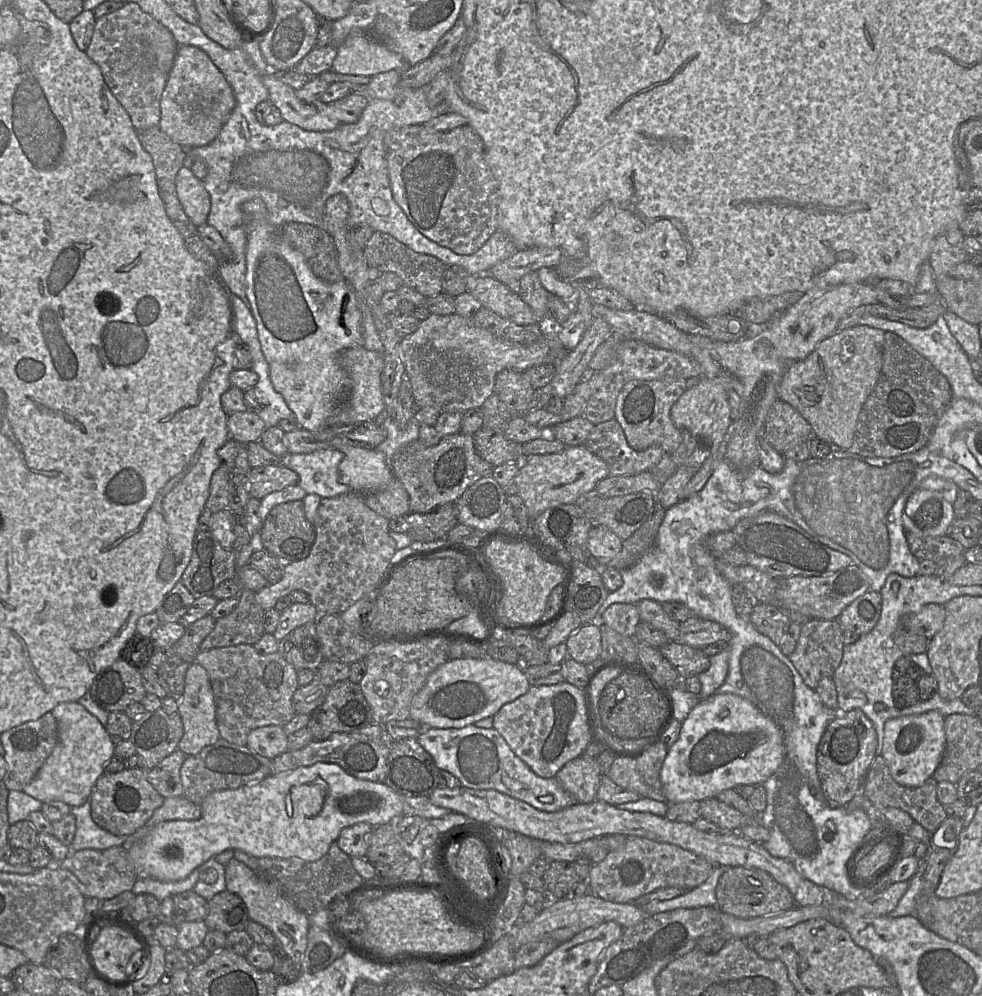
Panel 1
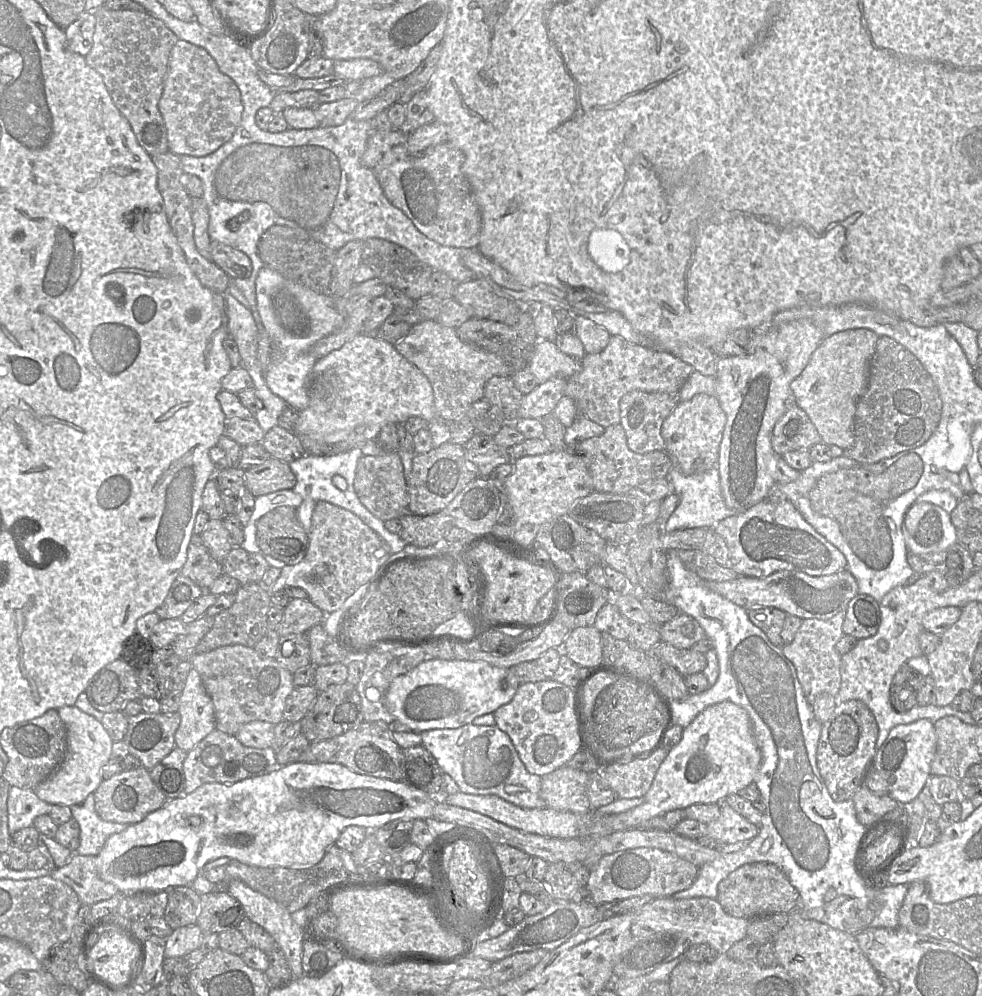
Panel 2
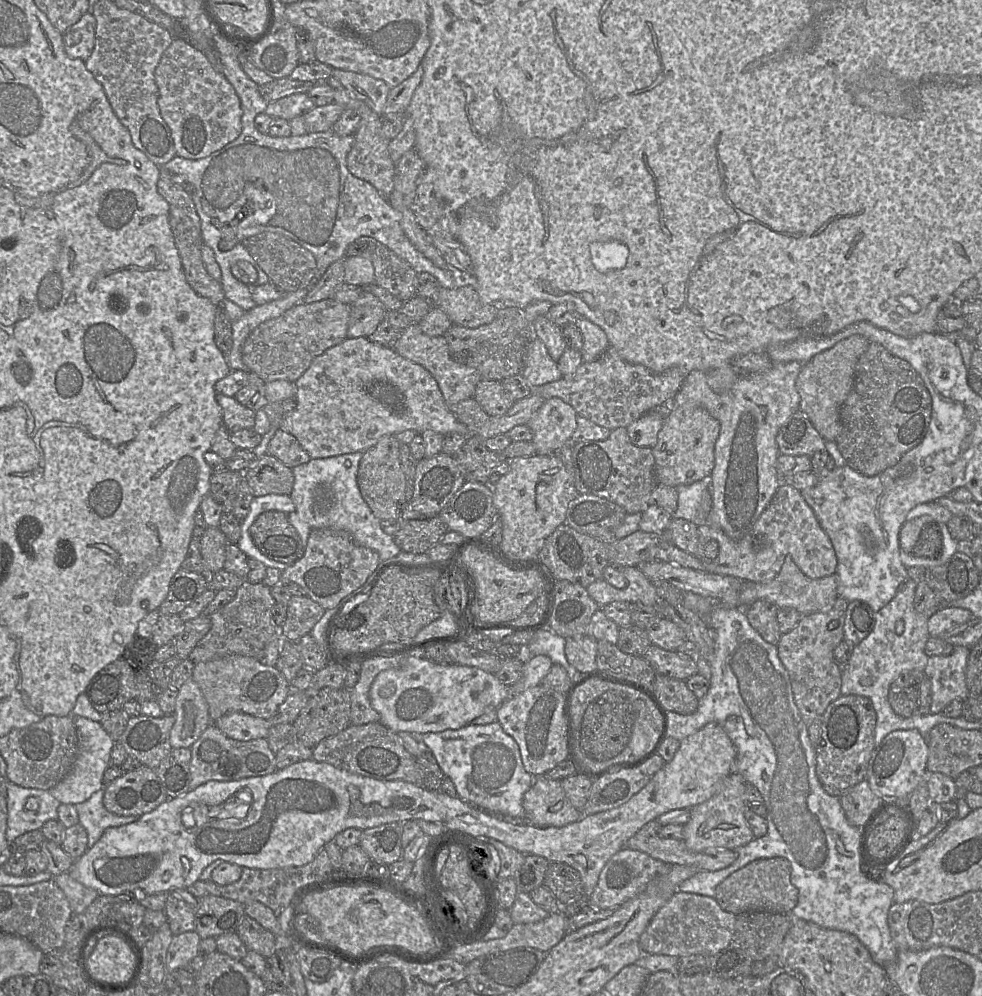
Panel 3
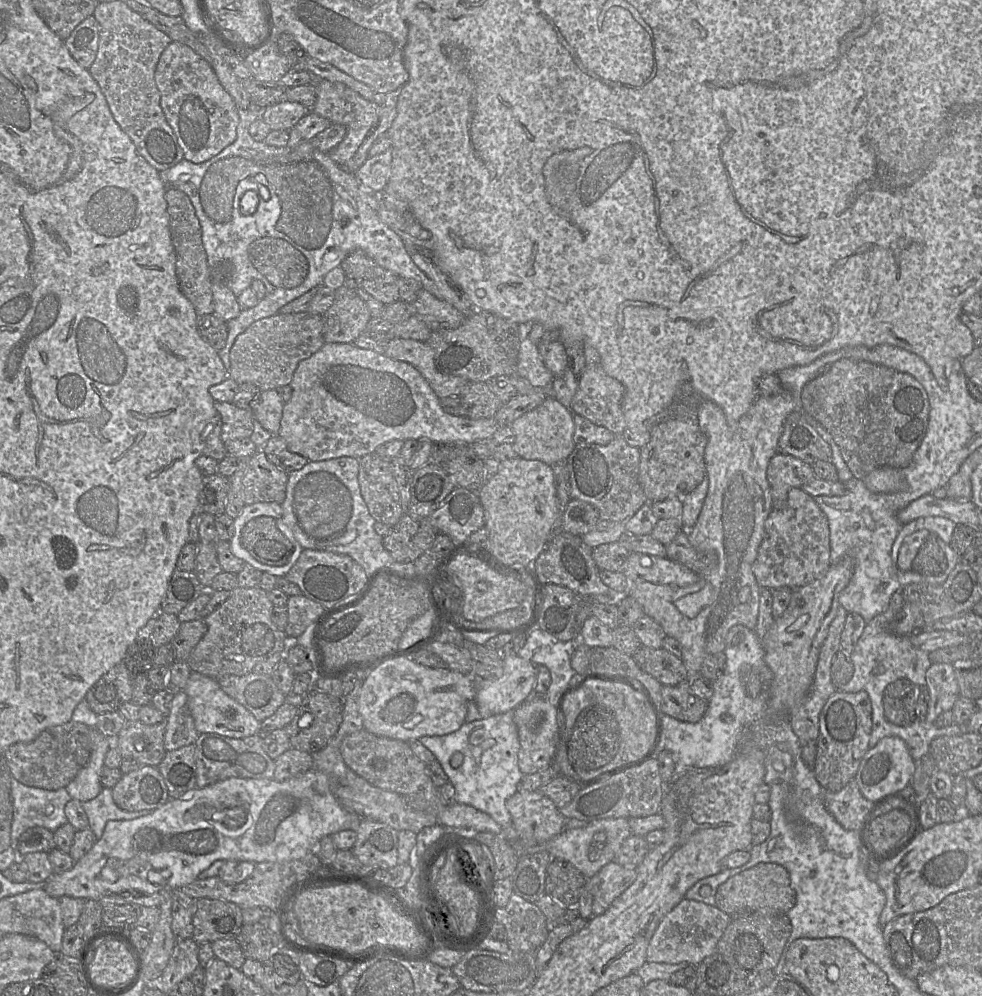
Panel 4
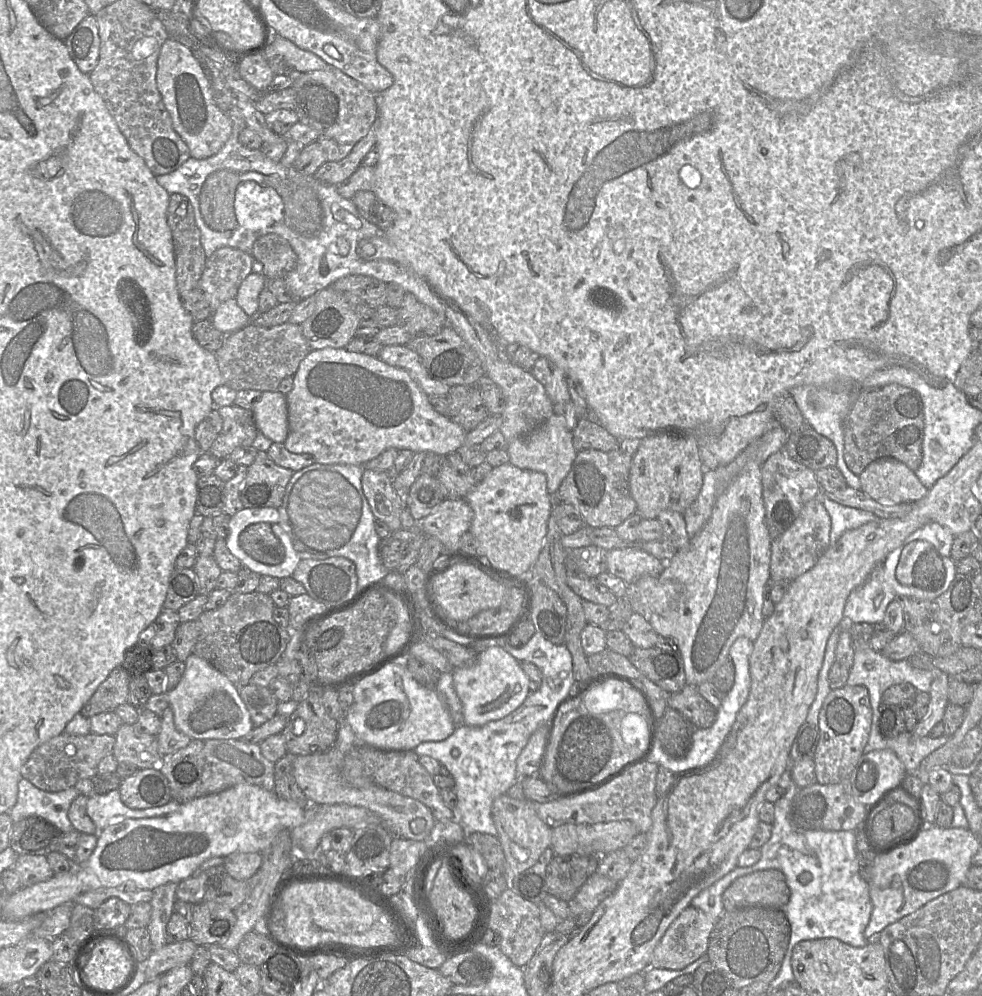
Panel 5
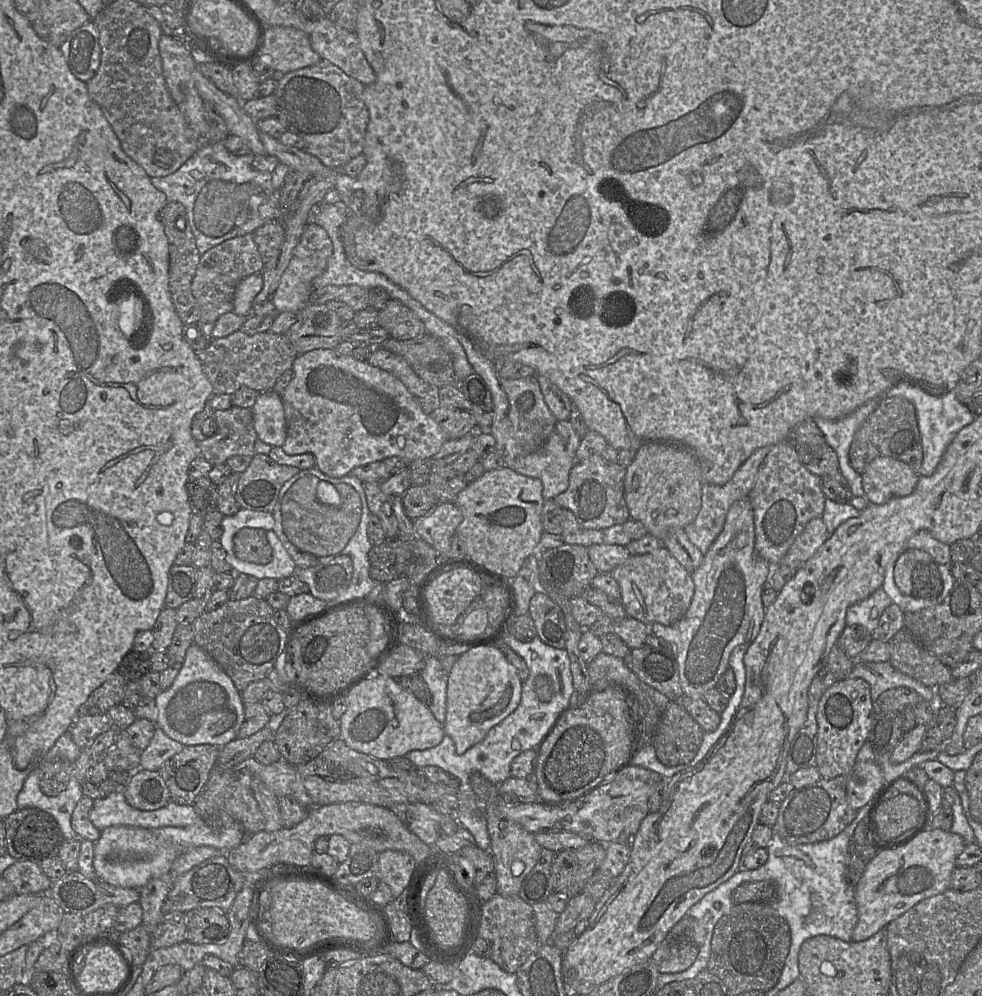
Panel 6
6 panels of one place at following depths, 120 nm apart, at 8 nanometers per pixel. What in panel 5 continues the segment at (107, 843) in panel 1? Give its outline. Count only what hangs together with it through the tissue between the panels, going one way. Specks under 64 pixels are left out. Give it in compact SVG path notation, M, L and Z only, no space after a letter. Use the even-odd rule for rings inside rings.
M115 789L103 795L90 795L87 802L87 814L95 824L97 831L102 831L109 825L125 819L144 819L169 815L176 812L181 804L171 799L163 806L130 809L121 801L119 789Z

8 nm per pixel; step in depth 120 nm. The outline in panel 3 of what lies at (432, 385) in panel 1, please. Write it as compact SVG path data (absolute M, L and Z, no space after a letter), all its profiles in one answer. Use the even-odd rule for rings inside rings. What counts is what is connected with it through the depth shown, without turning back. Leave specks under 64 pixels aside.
M413 323L402 331L393 348L400 356L424 367L436 380L448 408L458 402L474 397L475 388L482 380L479 372L471 367L457 363L449 353L447 340L442 336L428 336L422 332L418 323Z

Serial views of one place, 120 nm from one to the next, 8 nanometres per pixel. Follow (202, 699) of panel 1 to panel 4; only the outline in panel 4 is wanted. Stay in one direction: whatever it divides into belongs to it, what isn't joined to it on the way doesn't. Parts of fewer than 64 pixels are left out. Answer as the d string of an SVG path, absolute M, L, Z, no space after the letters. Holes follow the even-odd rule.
M181 690L175 693L169 715L166 717L164 748L173 751L181 747L195 744L198 731L191 716L186 693Z

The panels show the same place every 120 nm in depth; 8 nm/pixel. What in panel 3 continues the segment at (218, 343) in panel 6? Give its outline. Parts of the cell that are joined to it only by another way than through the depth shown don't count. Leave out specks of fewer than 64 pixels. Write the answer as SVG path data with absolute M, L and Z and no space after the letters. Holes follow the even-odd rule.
M334 299L293 306L250 333L242 347L242 362L246 367L243 371L254 373L265 383L275 380L295 383L314 358L347 338L349 317L350 304Z

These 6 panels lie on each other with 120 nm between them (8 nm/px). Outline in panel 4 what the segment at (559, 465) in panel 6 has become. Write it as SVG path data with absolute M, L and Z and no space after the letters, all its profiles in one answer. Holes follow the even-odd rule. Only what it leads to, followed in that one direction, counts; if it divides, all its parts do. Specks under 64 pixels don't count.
M553 396L546 397L536 407L514 420L510 426L516 436L513 446L520 458L540 460L553 466L566 460L575 447L573 412Z

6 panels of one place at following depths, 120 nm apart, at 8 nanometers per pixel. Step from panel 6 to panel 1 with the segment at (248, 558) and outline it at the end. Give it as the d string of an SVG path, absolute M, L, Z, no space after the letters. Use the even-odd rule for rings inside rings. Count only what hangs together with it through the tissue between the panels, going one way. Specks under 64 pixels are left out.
M303 500L274 506L262 523L260 542L279 561L305 559L315 541L315 528L306 516Z

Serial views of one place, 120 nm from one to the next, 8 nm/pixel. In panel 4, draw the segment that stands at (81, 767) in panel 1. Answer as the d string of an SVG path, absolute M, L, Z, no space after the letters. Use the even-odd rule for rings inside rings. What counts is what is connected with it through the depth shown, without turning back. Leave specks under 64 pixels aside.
M95 730L95 744L88 763L65 787L71 799L85 802L98 796L102 790L100 776L104 767L104 760L112 745L111 739Z

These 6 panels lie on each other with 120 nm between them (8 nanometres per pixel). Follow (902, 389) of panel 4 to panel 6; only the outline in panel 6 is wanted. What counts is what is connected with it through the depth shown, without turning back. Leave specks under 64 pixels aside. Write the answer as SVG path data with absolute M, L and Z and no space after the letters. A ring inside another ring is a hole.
M886 398L854 435L849 449L849 461L858 474L862 475L865 467L878 457L891 457L906 463L916 474L920 471L923 448L917 412L914 404L906 398Z

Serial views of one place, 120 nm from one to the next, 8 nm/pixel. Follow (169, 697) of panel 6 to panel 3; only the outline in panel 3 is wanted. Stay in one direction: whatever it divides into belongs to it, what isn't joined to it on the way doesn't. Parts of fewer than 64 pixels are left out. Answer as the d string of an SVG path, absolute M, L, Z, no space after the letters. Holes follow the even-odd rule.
M242 712L225 714L212 721L226 736L238 741L267 738L270 719L255 717Z

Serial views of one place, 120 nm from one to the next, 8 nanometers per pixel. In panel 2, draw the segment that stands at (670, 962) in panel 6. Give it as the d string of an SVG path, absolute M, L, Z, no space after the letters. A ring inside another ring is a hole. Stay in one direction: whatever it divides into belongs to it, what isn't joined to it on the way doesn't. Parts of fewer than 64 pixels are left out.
M660 897L633 912L631 934L636 938L657 932L680 933L691 945L706 943L721 954L726 953L734 943L747 937L748 924L749 919L733 917L726 913L716 899Z

